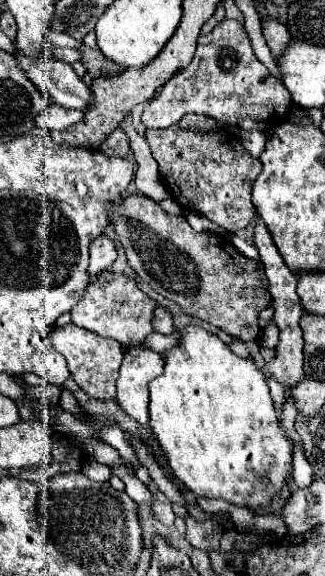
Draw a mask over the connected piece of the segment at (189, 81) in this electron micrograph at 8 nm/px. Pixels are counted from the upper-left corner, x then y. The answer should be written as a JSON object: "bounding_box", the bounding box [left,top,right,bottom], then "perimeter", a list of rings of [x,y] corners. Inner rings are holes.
{"bounding_box":[143,19,291,131],"perimeter":[[[223,19],[209,35],[199,37],[195,71],[183,69],[169,79],[157,99],[143,111],[143,125],[149,129],[167,129],[185,113],[207,115],[215,121],[241,129],[269,131],[281,125],[291,111],[291,95],[287,89],[269,77],[267,67],[255,57],[249,35],[237,19]]]}

